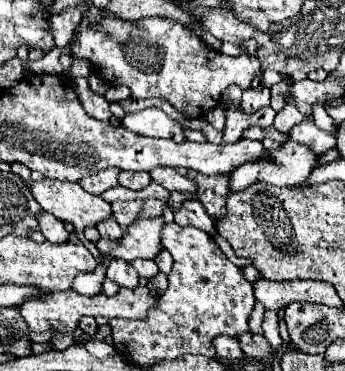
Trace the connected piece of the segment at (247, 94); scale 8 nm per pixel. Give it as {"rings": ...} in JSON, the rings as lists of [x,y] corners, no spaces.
{"rings":[[[247,88],[247,90],[243,90],[241,108],[245,112],[257,112],[263,106],[269,106],[269,88],[261,88],[261,90]]]}

